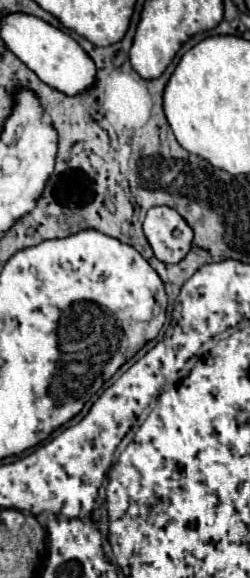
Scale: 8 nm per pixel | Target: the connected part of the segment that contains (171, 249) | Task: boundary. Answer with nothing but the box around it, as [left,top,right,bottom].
[144,206,192,264]

